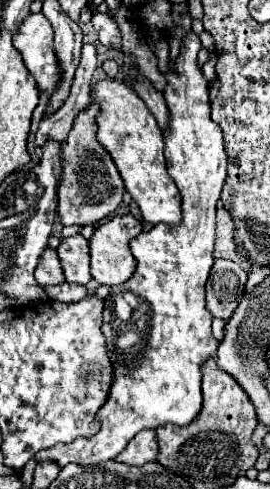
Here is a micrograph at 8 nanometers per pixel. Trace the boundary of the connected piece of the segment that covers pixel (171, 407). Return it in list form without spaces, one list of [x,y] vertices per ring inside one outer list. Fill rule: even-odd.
[[[189,33],[183,39],[185,51],[177,57],[177,61],[171,67],[177,69],[177,75],[173,71],[167,73],[167,87],[163,91],[171,121],[169,129],[171,133],[165,135],[165,157],[167,157],[167,171],[177,183],[181,197],[183,197],[183,221],[179,227],[169,225],[155,225],[149,233],[141,233],[131,241],[131,253],[137,259],[137,271],[131,281],[115,287],[109,291],[105,299],[105,311],[103,311],[103,335],[107,339],[107,351],[113,365],[113,383],[109,389],[109,397],[103,403],[103,407],[97,413],[99,431],[93,437],[79,437],[77,441],[69,445],[55,445],[49,449],[43,449],[35,455],[37,461],[49,459],[55,461],[59,467],[65,467],[67,463],[77,463],[83,467],[99,465],[109,459],[115,459],[127,443],[143,429],[157,429],[163,423],[173,425],[189,425],[195,421],[195,417],[201,411],[201,363],[211,359],[217,349],[217,339],[211,333],[211,321],[213,315],[207,311],[205,301],[205,285],[209,279],[209,271],[213,267],[213,245],[215,245],[215,211],[217,201],[221,197],[221,187],[227,173],[227,155],[223,149],[223,137],[217,123],[211,119],[211,107],[209,107],[209,85],[197,67],[197,53],[201,49],[201,41],[195,33]],[[115,295],[121,295],[125,301],[129,301],[131,317],[123,321],[115,311]]]

